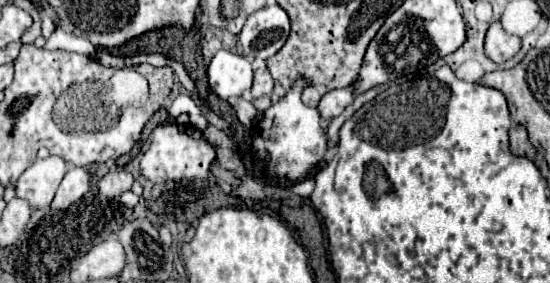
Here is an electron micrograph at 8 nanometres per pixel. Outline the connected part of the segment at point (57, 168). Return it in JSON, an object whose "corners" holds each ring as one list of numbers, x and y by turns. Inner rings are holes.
{"corners":[[58,155,36,159,18,179,16,195,28,199,34,209,52,203,52,197,66,175,66,161]]}

